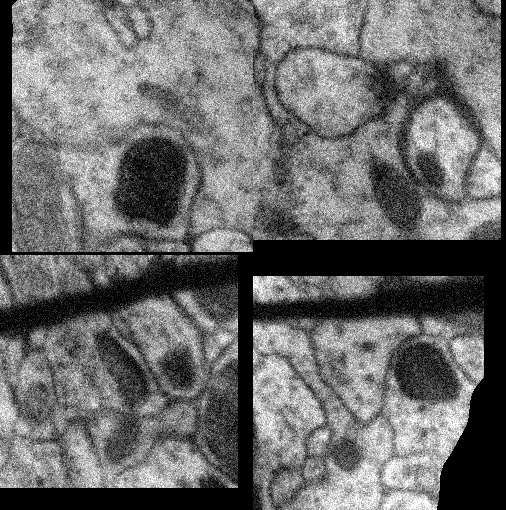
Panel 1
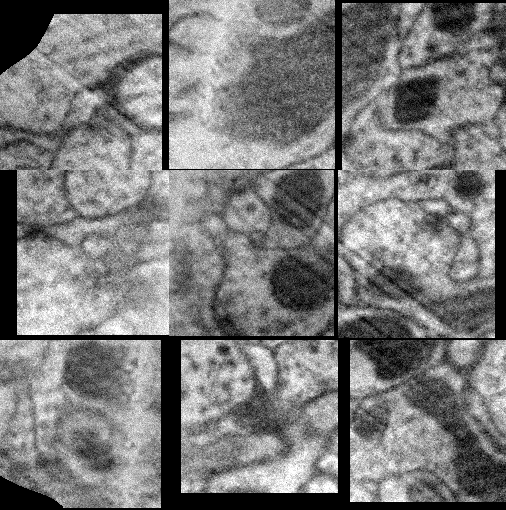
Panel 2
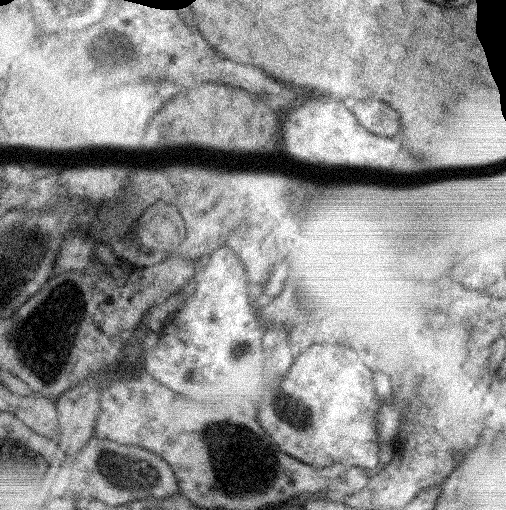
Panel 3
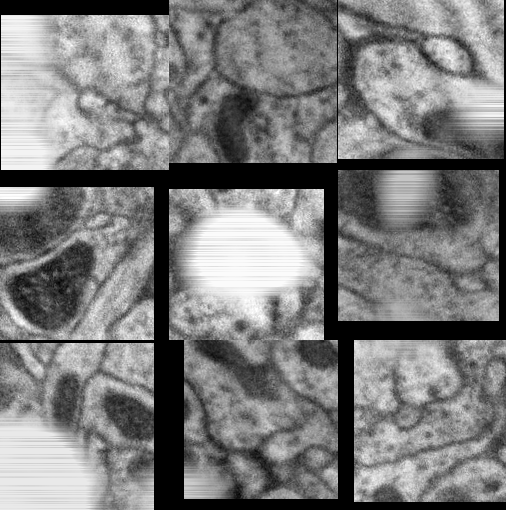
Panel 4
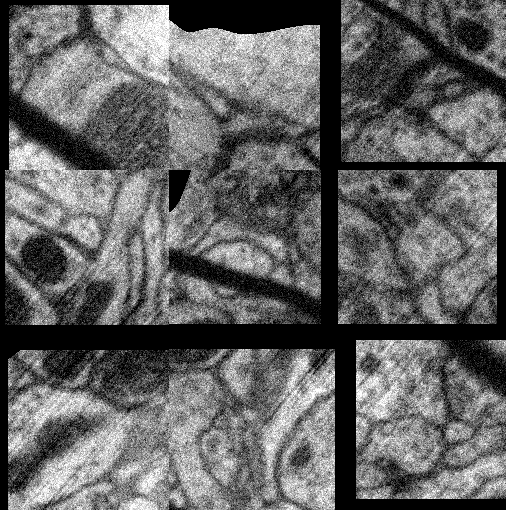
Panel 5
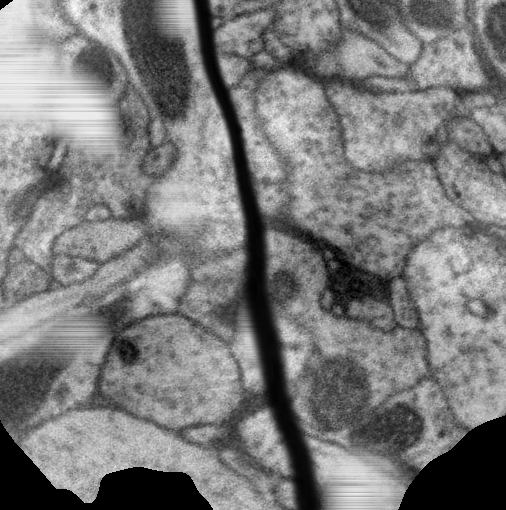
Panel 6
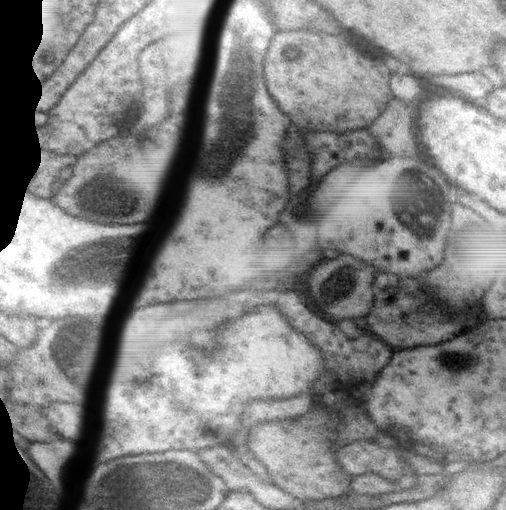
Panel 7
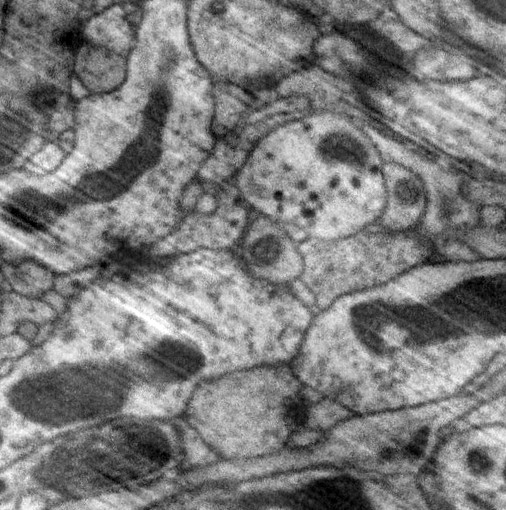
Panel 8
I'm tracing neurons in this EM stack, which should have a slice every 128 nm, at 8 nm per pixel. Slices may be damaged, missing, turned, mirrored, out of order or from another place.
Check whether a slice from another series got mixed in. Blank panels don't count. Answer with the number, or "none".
none

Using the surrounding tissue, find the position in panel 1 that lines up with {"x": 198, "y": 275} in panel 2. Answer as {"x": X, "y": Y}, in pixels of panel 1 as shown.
{"x": 246, "y": 247}

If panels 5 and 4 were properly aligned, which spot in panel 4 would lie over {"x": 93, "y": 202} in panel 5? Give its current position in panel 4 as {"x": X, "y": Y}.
{"x": 24, "y": 390}

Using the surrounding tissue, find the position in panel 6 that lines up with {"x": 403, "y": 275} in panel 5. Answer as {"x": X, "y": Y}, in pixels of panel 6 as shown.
{"x": 389, "y": 67}

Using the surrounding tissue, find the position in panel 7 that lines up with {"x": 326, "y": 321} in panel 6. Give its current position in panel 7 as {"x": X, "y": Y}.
{"x": 401, "y": 278}

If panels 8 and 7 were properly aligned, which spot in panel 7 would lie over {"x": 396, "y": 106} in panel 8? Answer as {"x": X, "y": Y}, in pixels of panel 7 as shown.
{"x": 470, "y": 154}

